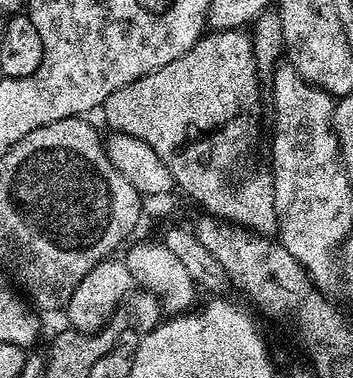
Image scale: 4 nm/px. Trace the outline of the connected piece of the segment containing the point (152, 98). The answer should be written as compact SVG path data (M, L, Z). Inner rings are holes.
M227 28L225 32L212 30L201 36L197 44L190 46L186 54L174 58L174 62L166 62L166 66L156 72L114 90L114 94L110 94L102 105L102 113L111 131L134 134L134 138L142 138L142 142L160 156L171 158L197 134L207 134L237 119L243 104L252 104L259 98L260 79L262 76L252 54L249 33L238 28Z

